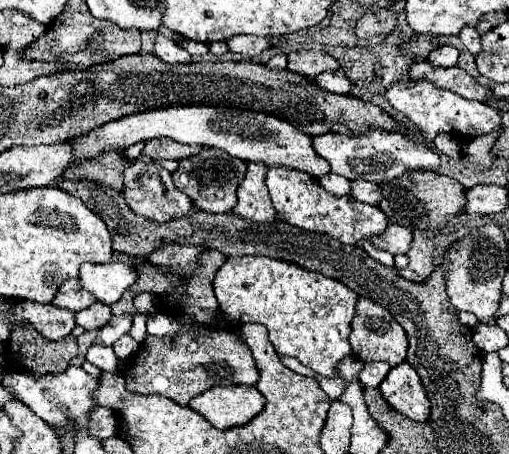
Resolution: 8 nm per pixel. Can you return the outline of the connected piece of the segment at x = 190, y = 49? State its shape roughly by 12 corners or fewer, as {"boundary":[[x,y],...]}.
{"boundary":[[189,39],[179,41],[189,55],[205,55],[209,47],[193,43]]}

